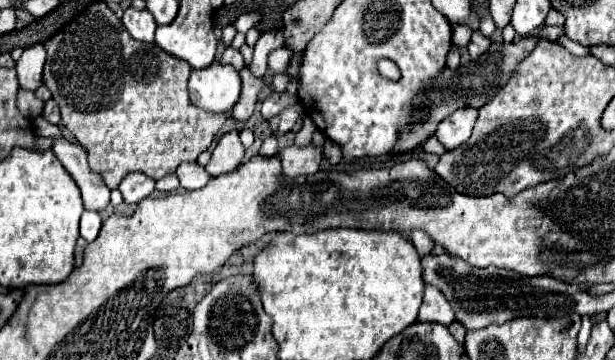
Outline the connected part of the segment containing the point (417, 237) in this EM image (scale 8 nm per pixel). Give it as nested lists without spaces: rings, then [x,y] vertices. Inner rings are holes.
[[[413,231],[413,233],[411,233],[411,241],[413,241],[419,257],[425,257],[425,255],[433,249],[433,241],[431,241],[429,235],[423,233],[423,231]]]

